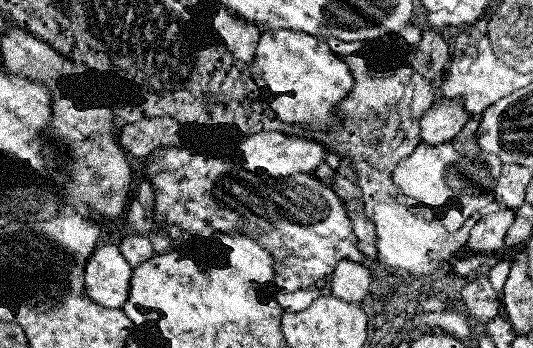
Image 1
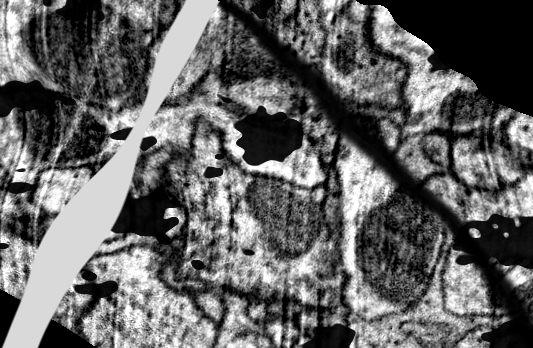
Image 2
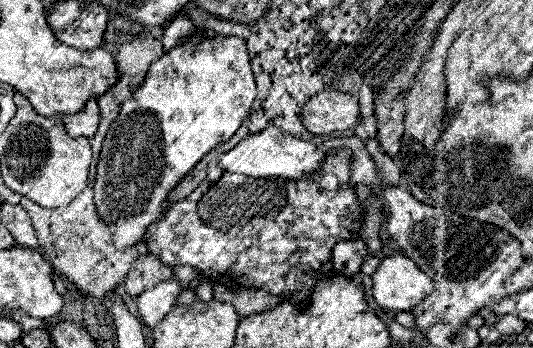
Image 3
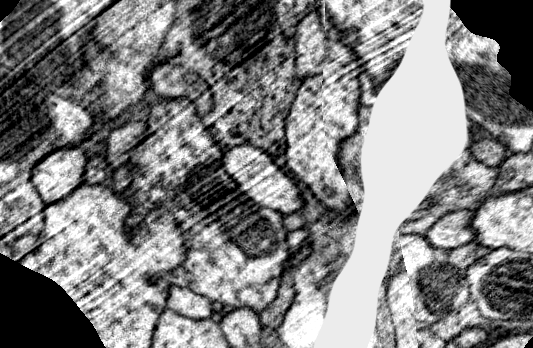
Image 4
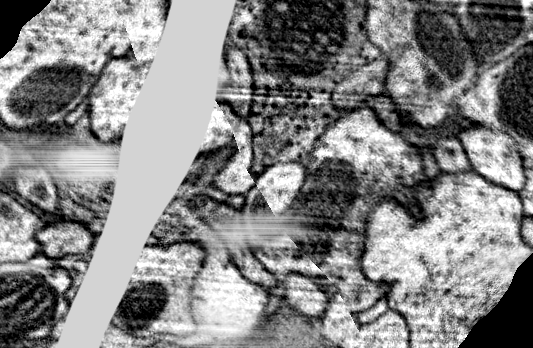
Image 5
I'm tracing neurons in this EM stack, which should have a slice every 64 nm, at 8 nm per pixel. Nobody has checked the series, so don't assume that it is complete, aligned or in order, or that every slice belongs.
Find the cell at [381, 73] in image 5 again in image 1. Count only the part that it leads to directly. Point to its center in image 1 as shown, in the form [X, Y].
[140, 139]

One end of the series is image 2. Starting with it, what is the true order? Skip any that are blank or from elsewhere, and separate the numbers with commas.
2, 3, 4, 1, 5

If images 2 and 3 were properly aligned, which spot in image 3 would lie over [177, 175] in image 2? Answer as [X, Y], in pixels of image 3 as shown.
[348, 221]

